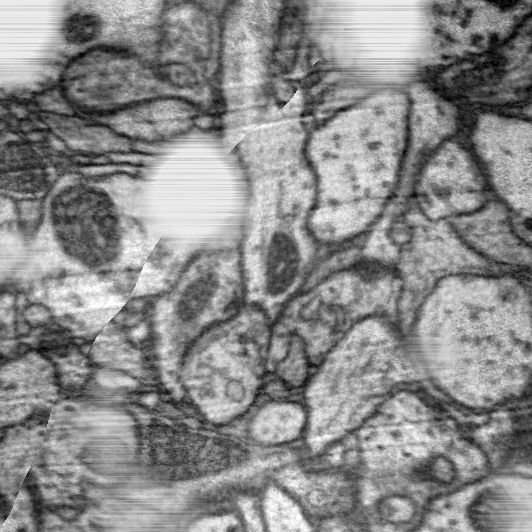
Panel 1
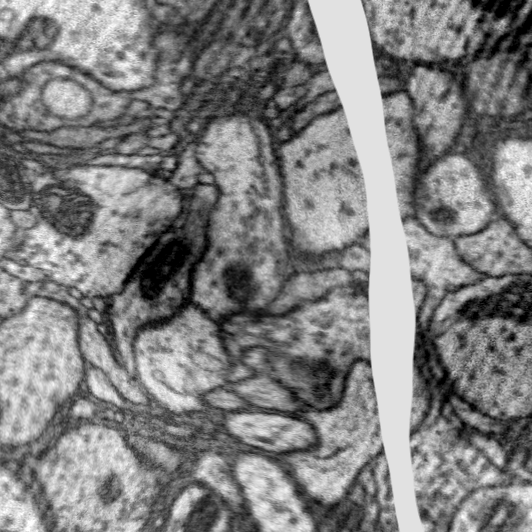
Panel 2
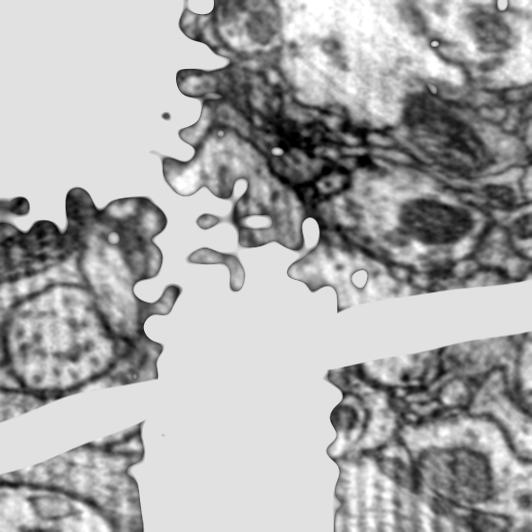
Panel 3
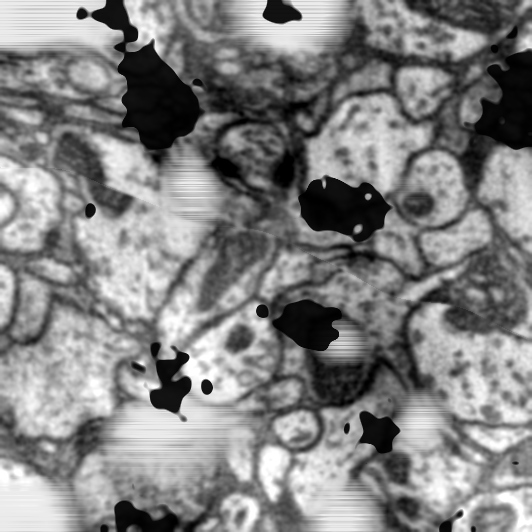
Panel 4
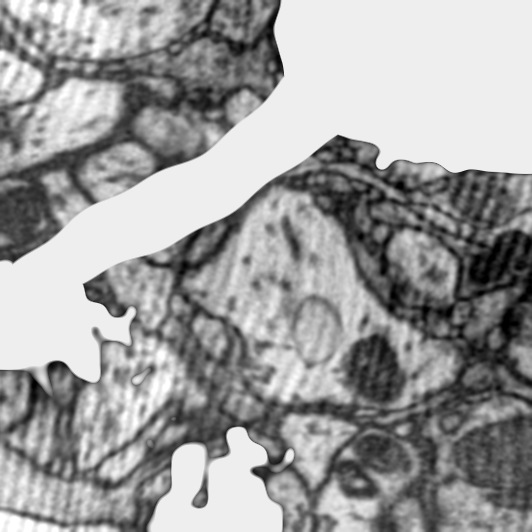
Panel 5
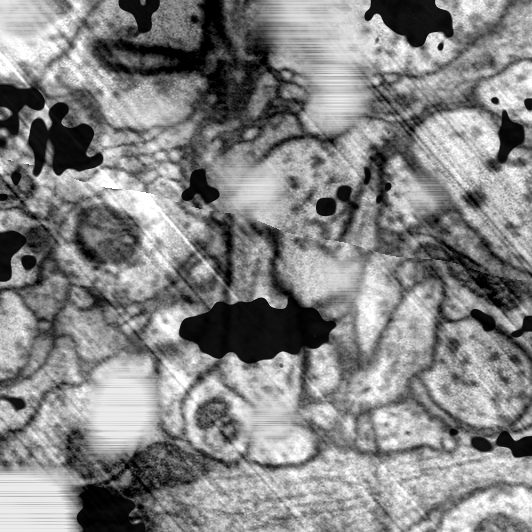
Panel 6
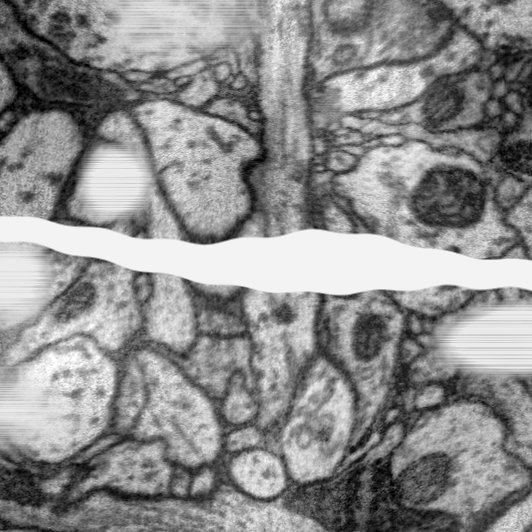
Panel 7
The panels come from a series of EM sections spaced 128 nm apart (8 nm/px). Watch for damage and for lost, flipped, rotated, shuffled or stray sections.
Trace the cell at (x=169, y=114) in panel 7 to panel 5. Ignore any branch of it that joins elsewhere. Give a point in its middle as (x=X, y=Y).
(x=312, y=339)

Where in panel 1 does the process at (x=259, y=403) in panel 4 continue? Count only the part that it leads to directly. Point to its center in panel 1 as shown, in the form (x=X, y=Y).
(x=277, y=388)

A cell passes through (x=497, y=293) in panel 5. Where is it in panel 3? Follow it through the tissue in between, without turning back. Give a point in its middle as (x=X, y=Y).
(x=487, y=345)

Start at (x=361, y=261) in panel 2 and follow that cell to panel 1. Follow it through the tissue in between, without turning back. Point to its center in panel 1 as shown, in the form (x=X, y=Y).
(x=401, y=233)

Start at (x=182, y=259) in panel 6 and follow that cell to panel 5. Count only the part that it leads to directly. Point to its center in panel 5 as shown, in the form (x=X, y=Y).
(x=424, y=270)

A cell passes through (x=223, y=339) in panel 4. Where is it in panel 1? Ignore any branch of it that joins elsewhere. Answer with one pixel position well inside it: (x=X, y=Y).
(x=227, y=366)

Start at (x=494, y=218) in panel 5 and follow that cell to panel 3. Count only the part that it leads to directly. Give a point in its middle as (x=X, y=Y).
(x=455, y=141)

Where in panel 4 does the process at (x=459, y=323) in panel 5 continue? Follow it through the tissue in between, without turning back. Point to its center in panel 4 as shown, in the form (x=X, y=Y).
(x=43, y=267)

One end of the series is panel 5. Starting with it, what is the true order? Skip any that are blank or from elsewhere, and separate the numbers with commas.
5, 3, 6, 7, 1, 2, 4

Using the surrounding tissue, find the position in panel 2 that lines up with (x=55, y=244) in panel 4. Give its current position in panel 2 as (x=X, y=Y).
(x=17, y=251)

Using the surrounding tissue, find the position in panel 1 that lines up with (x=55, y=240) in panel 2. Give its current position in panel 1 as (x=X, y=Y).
(x=67, y=254)

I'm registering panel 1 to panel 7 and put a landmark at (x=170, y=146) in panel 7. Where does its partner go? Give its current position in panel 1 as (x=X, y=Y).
(x=377, y=155)

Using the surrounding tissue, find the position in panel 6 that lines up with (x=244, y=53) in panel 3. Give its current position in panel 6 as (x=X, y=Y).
(x=256, y=72)

